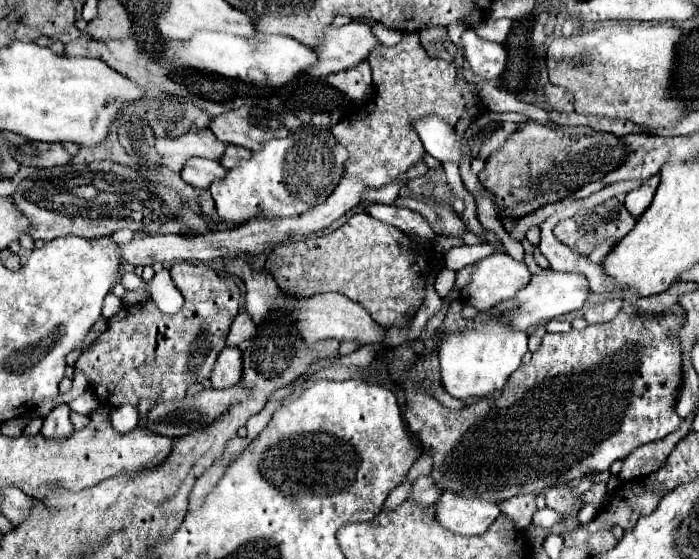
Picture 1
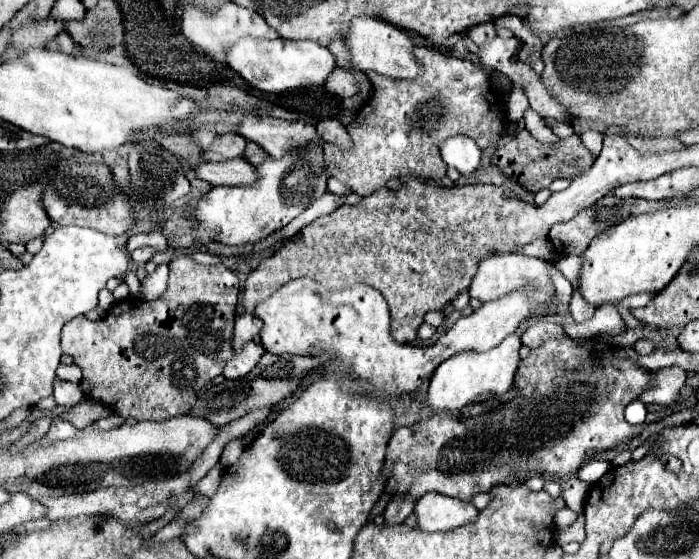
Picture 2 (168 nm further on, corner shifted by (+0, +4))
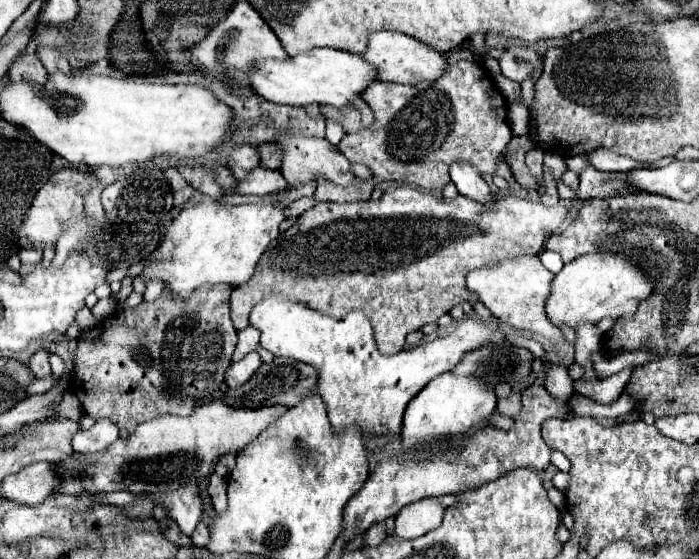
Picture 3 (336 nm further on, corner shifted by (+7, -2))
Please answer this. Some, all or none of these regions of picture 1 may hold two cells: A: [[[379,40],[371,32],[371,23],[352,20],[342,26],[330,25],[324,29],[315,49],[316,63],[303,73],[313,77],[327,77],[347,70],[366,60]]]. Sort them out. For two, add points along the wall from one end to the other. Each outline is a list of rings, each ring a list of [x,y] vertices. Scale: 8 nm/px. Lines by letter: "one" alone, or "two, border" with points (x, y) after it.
A: one

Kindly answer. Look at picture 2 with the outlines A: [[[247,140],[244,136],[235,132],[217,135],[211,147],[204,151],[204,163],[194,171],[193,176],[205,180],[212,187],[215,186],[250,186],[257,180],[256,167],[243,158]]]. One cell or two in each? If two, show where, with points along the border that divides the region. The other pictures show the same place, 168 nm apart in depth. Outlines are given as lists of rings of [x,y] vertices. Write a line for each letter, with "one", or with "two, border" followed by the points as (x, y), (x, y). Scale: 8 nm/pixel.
A: two, border (242, 157), (234, 157), (227, 161), (205, 161)

